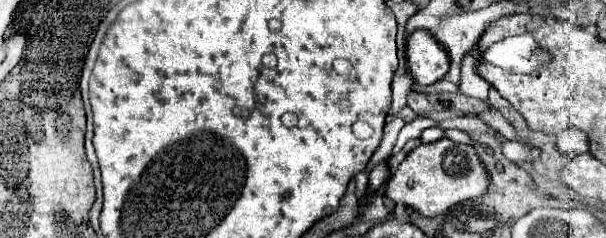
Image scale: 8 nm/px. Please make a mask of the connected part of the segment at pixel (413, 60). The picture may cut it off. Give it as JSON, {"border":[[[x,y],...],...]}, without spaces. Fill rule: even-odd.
{"border":[[[417,30],[407,40],[407,64],[417,84],[435,84],[449,70],[449,56],[445,48],[427,32]]]}

